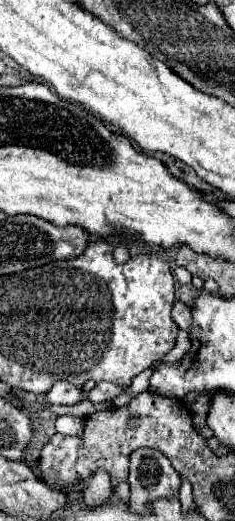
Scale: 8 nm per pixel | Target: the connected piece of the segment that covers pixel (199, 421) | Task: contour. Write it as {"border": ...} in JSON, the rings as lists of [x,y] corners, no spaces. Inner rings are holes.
{"border":[[[200,397],[190,405],[190,413],[192,413],[192,419],[194,419],[194,427],[196,431],[204,437],[204,439],[210,439],[212,437],[212,429],[208,427],[206,423],[206,415],[208,415],[208,407],[210,407],[210,397]]]}

